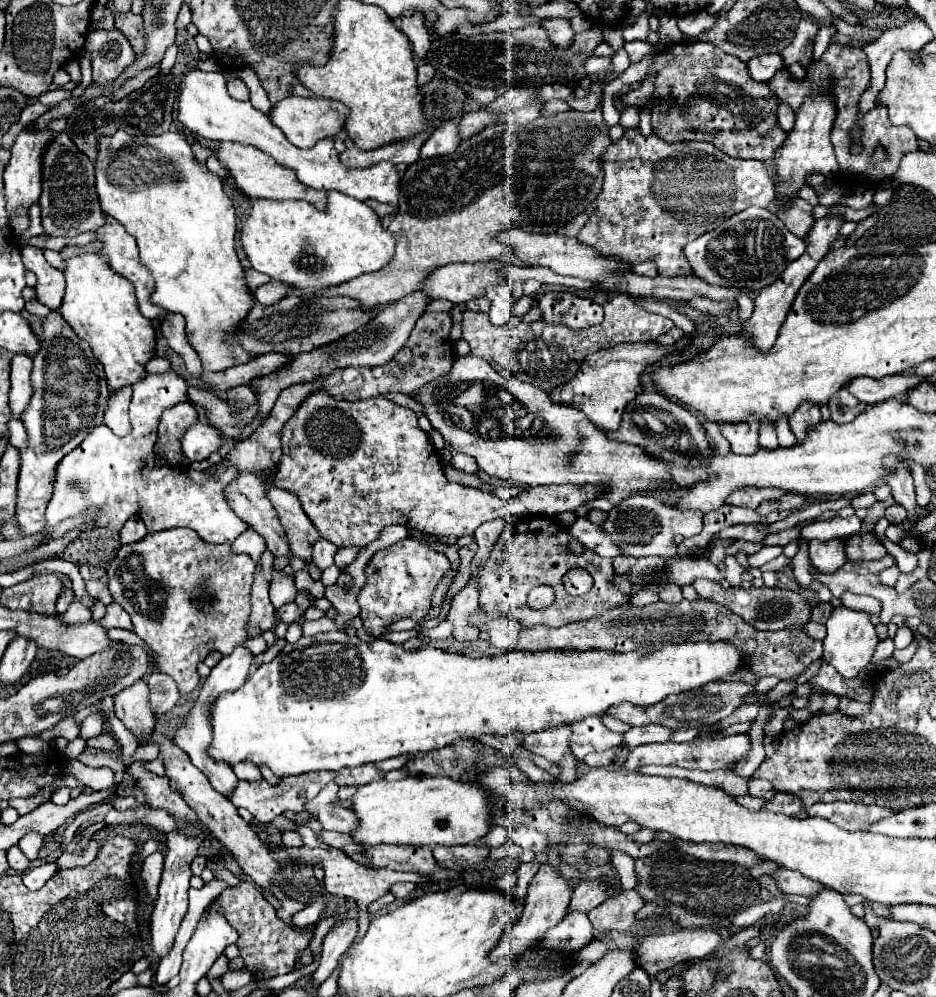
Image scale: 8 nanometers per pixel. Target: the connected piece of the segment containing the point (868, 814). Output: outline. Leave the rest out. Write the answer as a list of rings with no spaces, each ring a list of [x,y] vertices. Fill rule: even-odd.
[[[834,801],[834,803],[820,803],[812,805],[806,809],[810,817],[826,817],[838,827],[846,831],[864,831],[868,825],[874,821],[888,817],[890,813],[896,813],[888,807],[878,807],[878,805],[856,805],[856,803],[844,803],[844,801]]]

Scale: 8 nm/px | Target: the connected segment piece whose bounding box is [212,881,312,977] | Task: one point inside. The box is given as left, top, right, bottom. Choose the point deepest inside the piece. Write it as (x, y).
(266, 942)

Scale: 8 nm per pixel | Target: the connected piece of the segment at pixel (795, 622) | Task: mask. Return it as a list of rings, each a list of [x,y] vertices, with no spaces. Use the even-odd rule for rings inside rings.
[[[696,579],[694,589],[702,599],[714,599],[716,603],[724,605],[732,613],[740,615],[746,623],[750,623],[750,625],[754,625],[756,629],[762,629],[762,631],[786,629],[790,625],[792,627],[804,627],[810,621],[812,607],[814,607],[806,597],[800,595],[800,591],[792,591],[792,589],[770,589],[770,587],[762,587],[762,589],[730,587],[730,589],[722,589],[720,583],[708,581],[708,579]]]

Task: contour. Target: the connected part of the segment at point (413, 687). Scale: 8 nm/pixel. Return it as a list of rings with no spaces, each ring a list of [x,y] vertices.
[[[328,631],[328,633],[318,633],[312,637],[302,635],[296,643],[286,643],[284,651],[280,651],[274,661],[260,665],[256,673],[252,673],[246,683],[234,691],[234,693],[224,693],[218,697],[218,703],[214,703],[212,709],[212,729],[214,729],[214,741],[208,749],[208,753],[216,761],[226,761],[228,765],[238,763],[238,761],[252,761],[254,765],[266,763],[278,777],[288,777],[288,775],[302,775],[310,771],[338,771],[342,767],[358,767],[364,763],[374,763],[374,761],[384,761],[390,757],[398,755],[412,755],[412,753],[428,753],[434,749],[442,749],[446,745],[452,745],[456,739],[478,739],[480,735],[514,735],[514,733],[536,733],[536,731],[546,731],[552,727],[562,727],[562,725],[572,725],[576,721],[582,721],[584,717],[606,717],[608,709],[618,705],[618,703],[632,703],[640,707],[656,705],[664,697],[682,693],[682,691],[694,691],[706,683],[712,681],[726,681],[730,675],[734,675],[738,669],[744,667],[746,655],[732,643],[728,641],[696,641],[696,643],[666,643],[658,647],[642,647],[634,649],[628,653],[620,651],[604,651],[604,649],[548,649],[548,651],[528,651],[520,653],[516,649],[496,655],[496,657],[468,657],[462,653],[448,653],[442,651],[434,645],[420,647],[414,651],[406,651],[402,645],[394,645],[386,639],[372,639],[372,641],[362,641],[358,637],[348,637],[344,631]]]

